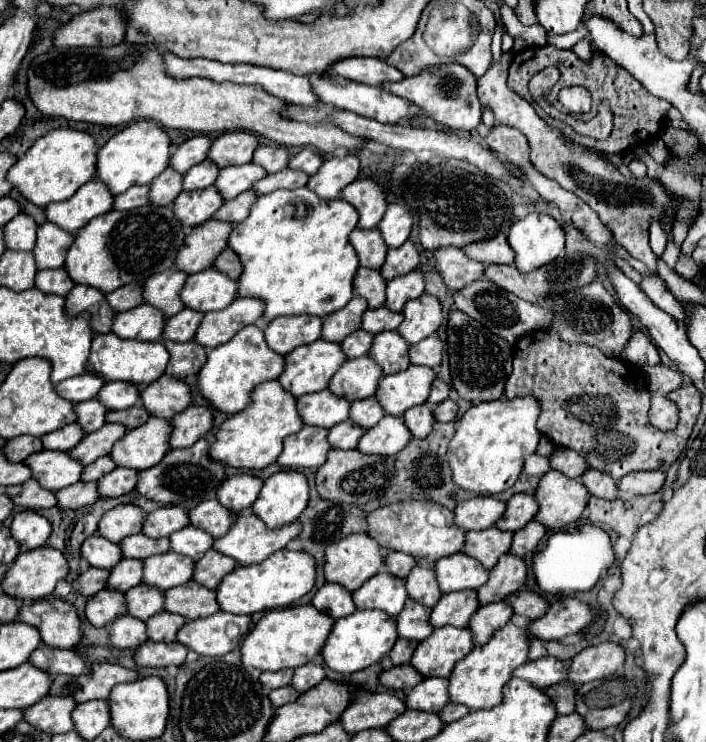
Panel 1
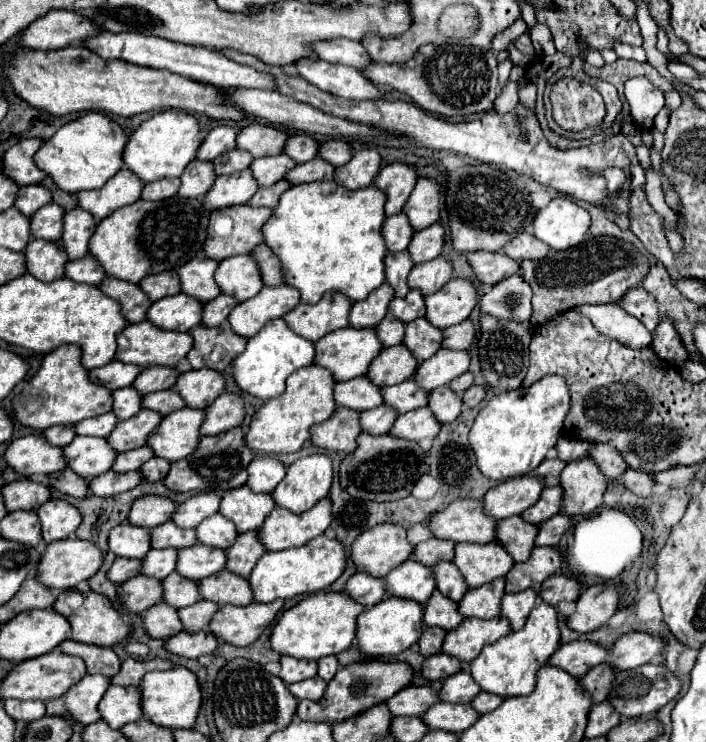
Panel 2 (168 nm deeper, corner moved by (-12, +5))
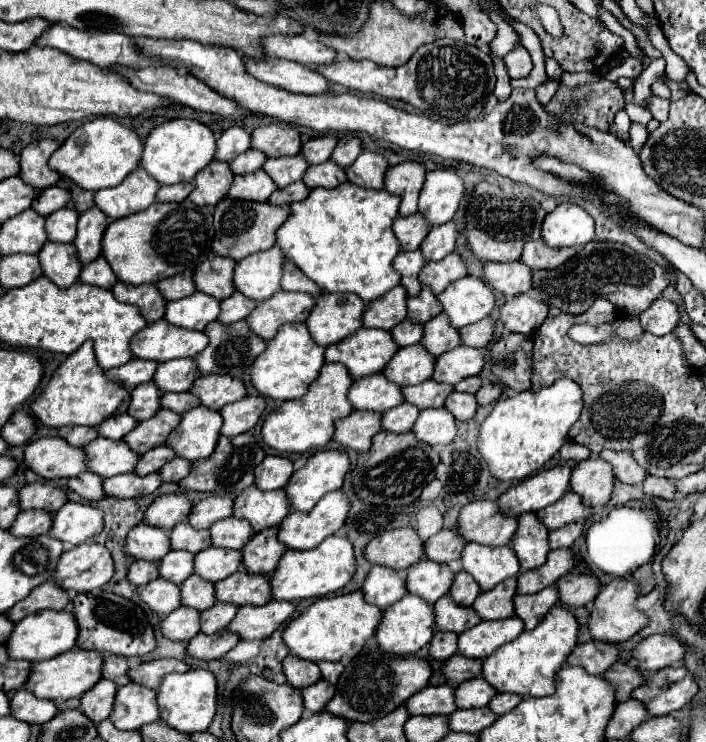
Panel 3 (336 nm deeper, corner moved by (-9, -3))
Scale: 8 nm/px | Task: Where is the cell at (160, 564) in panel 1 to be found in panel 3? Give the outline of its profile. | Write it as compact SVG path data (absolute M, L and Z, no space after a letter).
M209 546L207 550L195 554L195 574L209 582L219 582L233 572L239 570L243 564L243 556L237 550L227 550L227 548L215 548Z

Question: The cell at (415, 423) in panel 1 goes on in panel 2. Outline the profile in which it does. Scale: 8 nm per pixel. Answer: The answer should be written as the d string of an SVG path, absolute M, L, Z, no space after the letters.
M442 386L430 392L428 408L436 416L436 420L440 420L440 424L450 424L462 412L462 398L460 394L452 392L448 386Z

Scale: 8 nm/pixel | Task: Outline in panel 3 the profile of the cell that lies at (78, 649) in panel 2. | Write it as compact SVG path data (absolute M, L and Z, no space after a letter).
M105 654L105 664L103 664L103 678L113 680L117 686L125 686L129 684L129 676L127 676L129 664L127 658L123 656L113 656L113 654Z

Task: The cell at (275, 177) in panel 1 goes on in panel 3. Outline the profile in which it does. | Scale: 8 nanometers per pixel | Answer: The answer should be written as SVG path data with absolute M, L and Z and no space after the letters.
M327 160L319 166L311 166L307 170L307 174L303 176L303 182L309 186L309 188L319 188L319 186L325 186L325 188L337 188L339 186L339 176L341 176L341 182L347 180L345 176L345 170L339 168L333 160Z

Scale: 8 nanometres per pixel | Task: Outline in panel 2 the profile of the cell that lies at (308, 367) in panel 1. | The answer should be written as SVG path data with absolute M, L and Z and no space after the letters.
M348 326L320 338L314 348L314 366L330 370L336 382L344 382L364 376L368 364L380 352L382 344L372 328L356 330Z

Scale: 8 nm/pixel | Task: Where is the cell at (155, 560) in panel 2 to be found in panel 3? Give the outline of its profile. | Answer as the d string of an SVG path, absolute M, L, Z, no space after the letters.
M171 550L165 558L161 558L161 578L171 580L175 584L185 582L193 574L193 556L185 550Z

